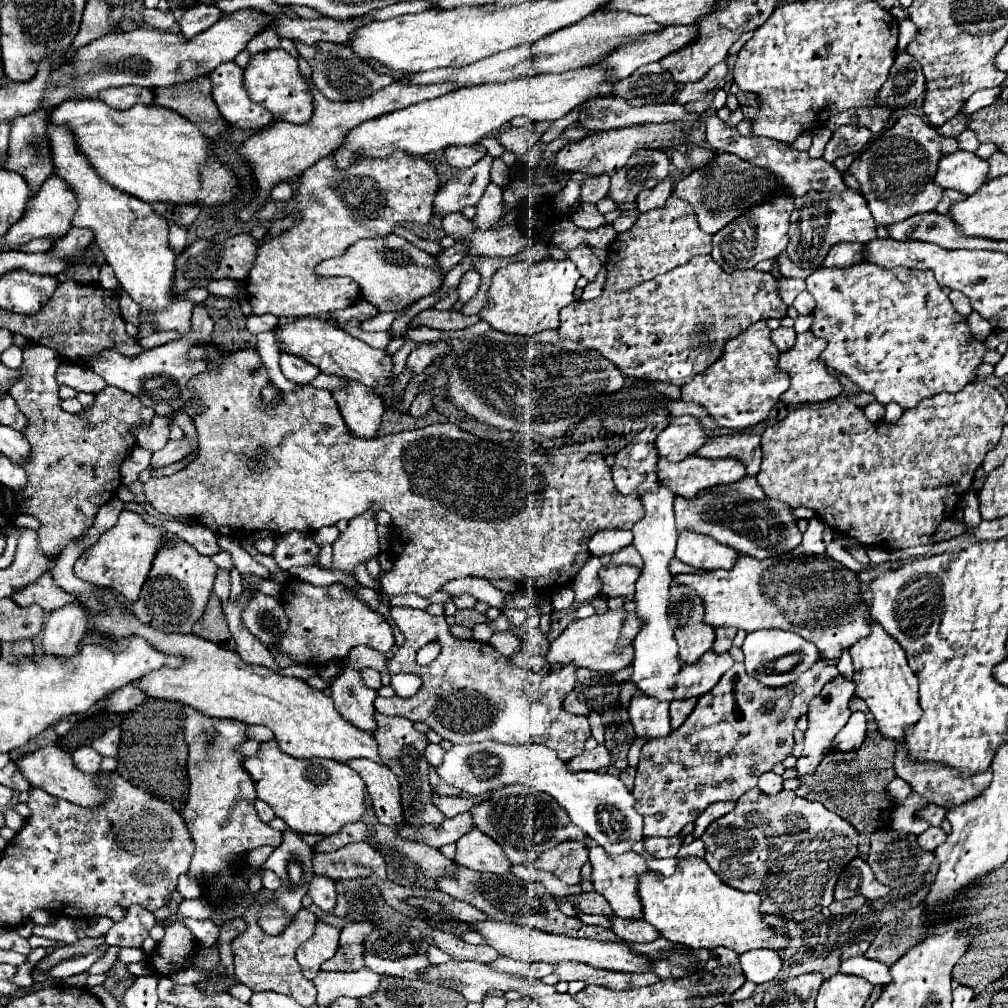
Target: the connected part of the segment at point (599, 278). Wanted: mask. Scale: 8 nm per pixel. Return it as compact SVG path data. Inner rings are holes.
M602 265L600 275L596 275L596 279L584 287L580 299L586 301L586 299L594 299L594 297L598 297L598 295L602 293L602 289L604 289L604 279L606 279L606 271L604 271L604 265Z

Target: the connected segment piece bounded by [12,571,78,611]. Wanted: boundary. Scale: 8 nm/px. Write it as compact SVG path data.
M46 571L36 583L26 585L22 591L14 593L12 599L14 599L18 605L22 605L22 607L28 607L28 605L36 603L36 605L40 605L44 611L56 611L56 609L60 609L62 605L66 605L66 603L70 603L70 601L74 601L74 599L78 599L78 597L72 595L72 593L62 591L62 589L54 583L54 579L50 577L50 573Z

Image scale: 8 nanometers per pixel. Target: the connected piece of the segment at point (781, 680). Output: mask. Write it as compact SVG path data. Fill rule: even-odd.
M762 629L762 631L748 633L746 639L744 639L744 645L742 645L742 651L746 655L744 665L746 665L748 675L752 675L756 681L760 681L760 683L764 683L768 687L786 687L788 683L798 679L804 671L808 671L808 667L812 667L812 663L816 663L820 659L820 653L818 653L814 643L806 641L804 637L800 637L794 631L782 631L782 629ZM786 653L798 653L800 655L800 663L792 671L788 671L788 673L776 673L772 663L778 657L786 655Z

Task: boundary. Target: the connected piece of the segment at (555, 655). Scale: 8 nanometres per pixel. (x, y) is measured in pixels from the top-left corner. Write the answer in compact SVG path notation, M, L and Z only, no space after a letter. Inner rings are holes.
M606 611L604 615L592 615L586 619L576 619L572 621L562 635L550 643L550 651L548 651L548 661L550 663L576 663L580 667L588 667L592 671L620 671L624 667L628 667L634 659L634 647L618 647L620 641L620 631L622 631L622 623L624 623L624 611Z

